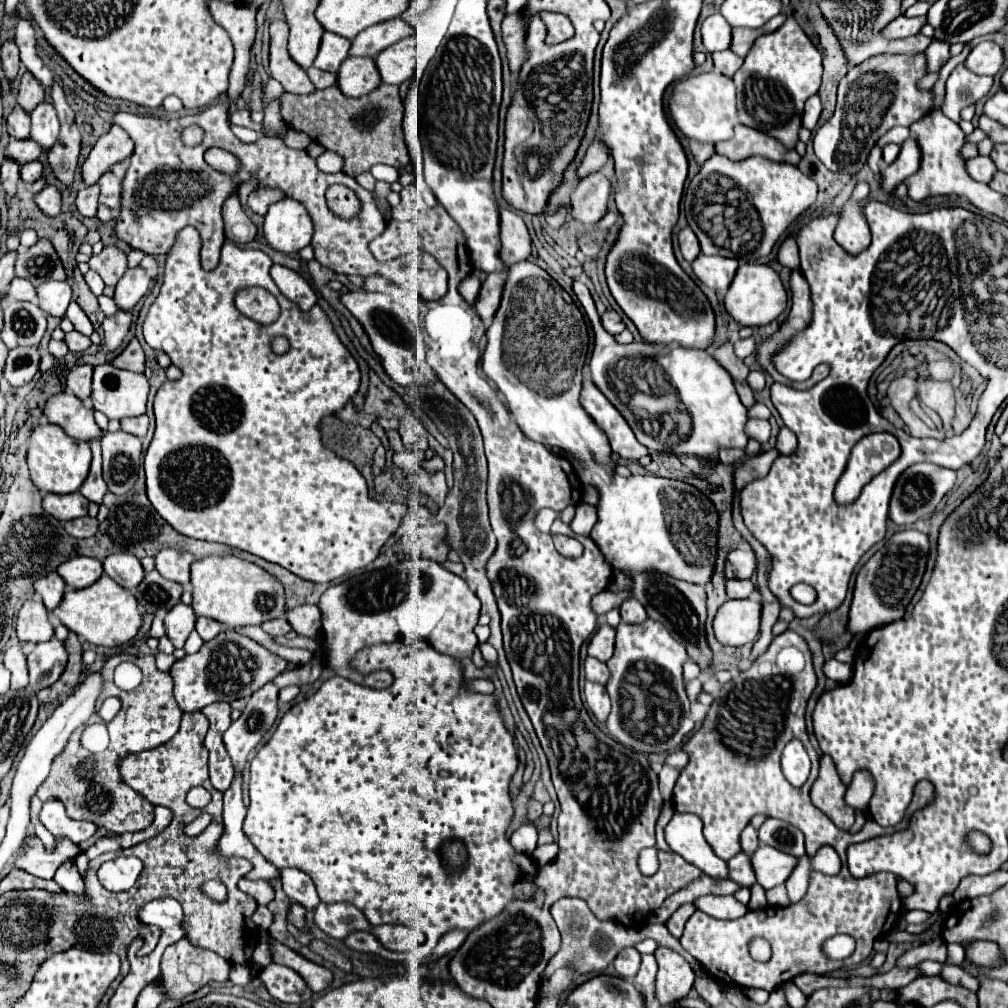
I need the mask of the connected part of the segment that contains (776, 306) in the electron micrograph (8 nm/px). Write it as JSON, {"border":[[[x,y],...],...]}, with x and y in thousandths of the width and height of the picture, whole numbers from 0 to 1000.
{"border":[[[737,262],[733,264],[723,290],[717,298],[721,312],[733,321],[733,323],[745,323],[745,325],[755,325],[767,319],[781,304],[781,290],[775,282],[773,272],[761,264],[761,262]]]}

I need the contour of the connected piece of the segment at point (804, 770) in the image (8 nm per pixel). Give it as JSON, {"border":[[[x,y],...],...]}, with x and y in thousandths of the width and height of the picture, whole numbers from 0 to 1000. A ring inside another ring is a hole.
{"border":[[[791,734],[783,736],[775,748],[775,766],[781,772],[781,776],[789,782],[795,782],[803,770],[803,762],[805,756],[797,738]]]}

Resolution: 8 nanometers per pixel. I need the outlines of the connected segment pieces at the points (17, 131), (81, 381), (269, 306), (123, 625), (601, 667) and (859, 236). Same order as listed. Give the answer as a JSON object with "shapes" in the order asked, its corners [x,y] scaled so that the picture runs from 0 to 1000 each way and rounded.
{"shapes":[[[[15,107],[11,111],[11,115],[7,117],[9,135],[13,135],[17,139],[27,139],[29,137],[29,127],[31,127],[29,113],[25,113],[25,109],[21,109],[21,107]]],[[[74,363],[66,373],[66,385],[80,397],[86,397],[90,391],[90,371],[92,363]]],[[[253,284],[253,286],[235,290],[233,304],[243,313],[247,313],[255,319],[261,319],[261,321],[269,321],[277,315],[277,302],[263,286]]],[[[104,569],[86,583],[64,587],[61,599],[55,603],[55,609],[80,635],[86,635],[94,641],[108,641],[108,643],[132,635],[142,619],[142,613],[136,605],[134,591]]],[[[582,651],[578,661],[580,661],[580,673],[582,673],[582,675],[592,677],[592,679],[600,679],[600,677],[604,675],[604,665],[602,665],[602,659],[594,657],[592,653]]],[[[852,181],[842,196],[842,200],[836,206],[836,214],[834,220],[828,226],[828,240],[840,248],[840,252],[852,252],[854,248],[858,248],[864,242],[864,232],[862,232],[862,224],[856,216],[854,206],[858,196],[862,194],[862,183],[860,181]]]]}

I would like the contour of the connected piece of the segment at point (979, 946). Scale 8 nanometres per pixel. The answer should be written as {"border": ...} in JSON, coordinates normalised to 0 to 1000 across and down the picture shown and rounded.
{"border":[[[963,935],[957,944],[959,944],[959,952],[981,960],[987,960],[987,946],[993,946],[989,937],[985,935]]]}

